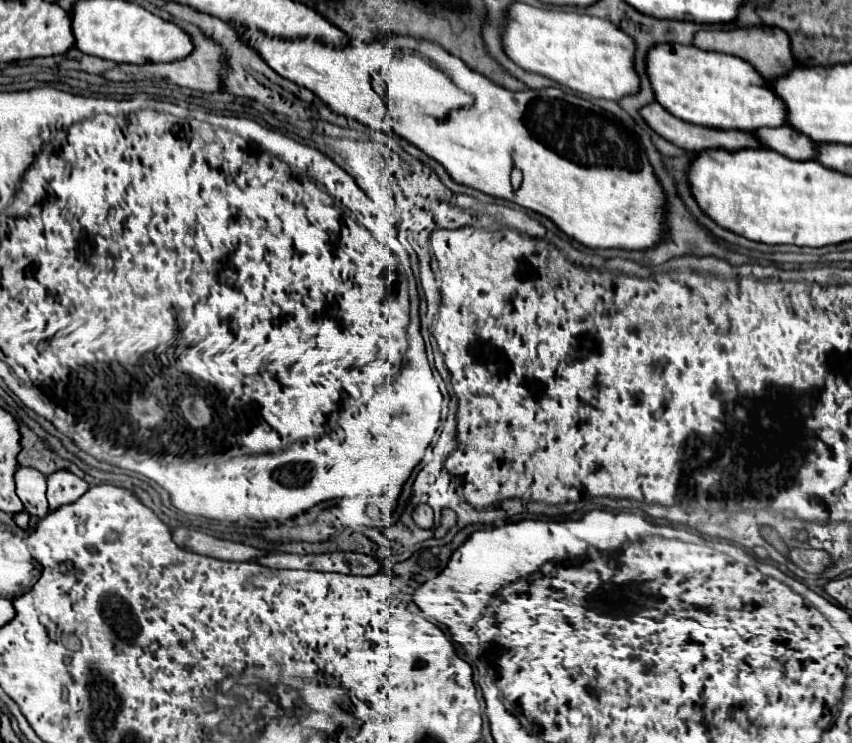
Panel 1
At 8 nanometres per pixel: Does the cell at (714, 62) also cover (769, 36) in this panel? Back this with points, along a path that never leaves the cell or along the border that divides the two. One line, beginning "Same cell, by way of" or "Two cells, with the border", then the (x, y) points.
Two cells, with the border (692, 44), (704, 51), (735, 55), (752, 65), (763, 78), (769, 80)

